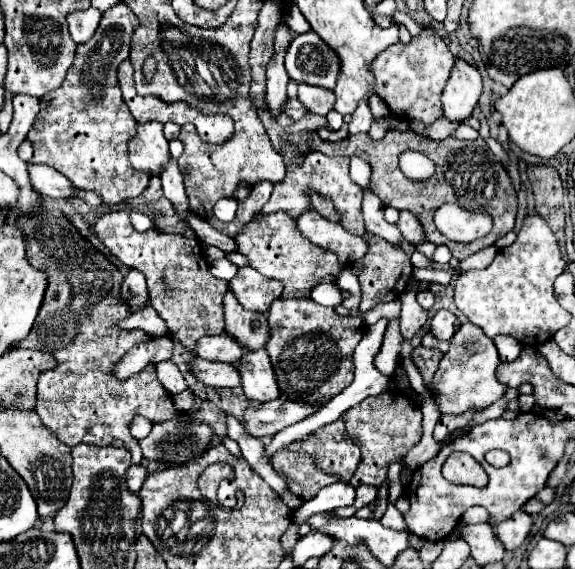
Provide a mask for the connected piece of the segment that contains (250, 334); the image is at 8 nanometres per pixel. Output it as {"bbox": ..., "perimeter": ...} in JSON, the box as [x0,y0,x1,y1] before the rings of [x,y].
{"bbox":[223,290,267,348],"perimeter":[[[227,290],[223,298],[223,310],[225,310],[225,332],[231,332],[231,336],[239,336],[243,340],[245,348],[263,348],[267,342],[267,318],[261,312],[249,312],[243,306],[239,306],[237,298],[231,290]]]}

